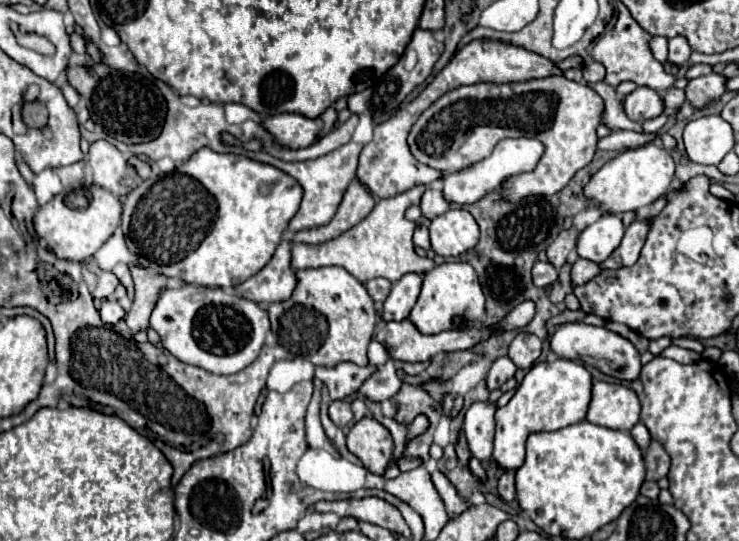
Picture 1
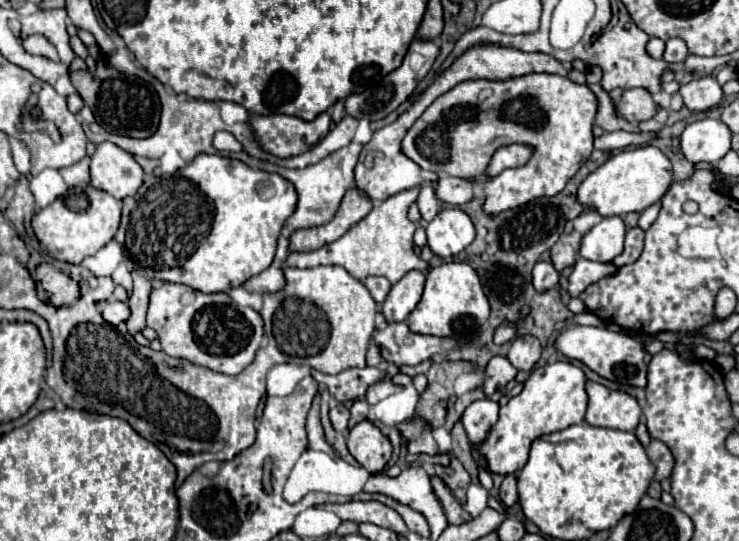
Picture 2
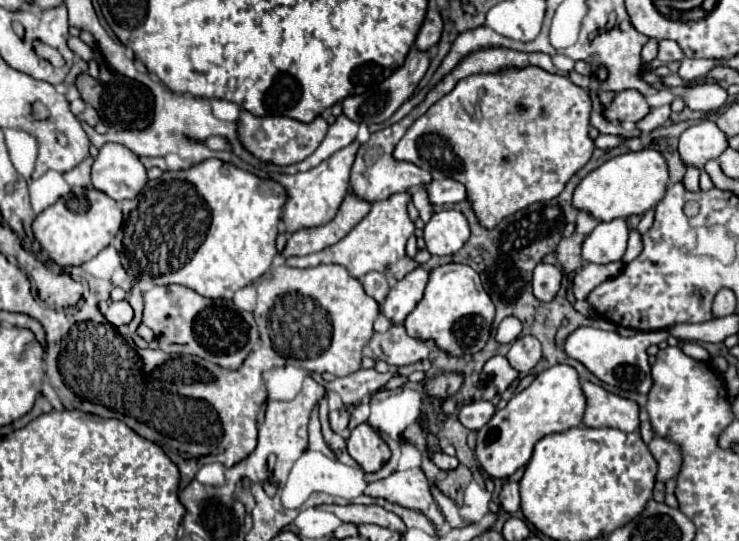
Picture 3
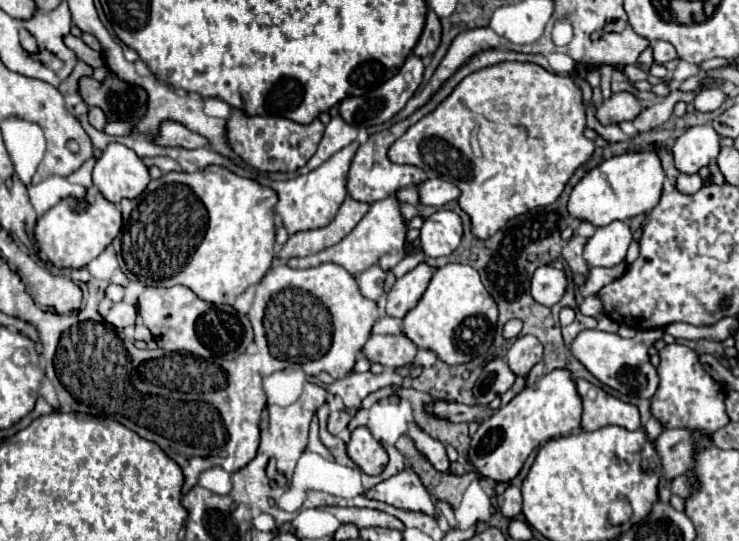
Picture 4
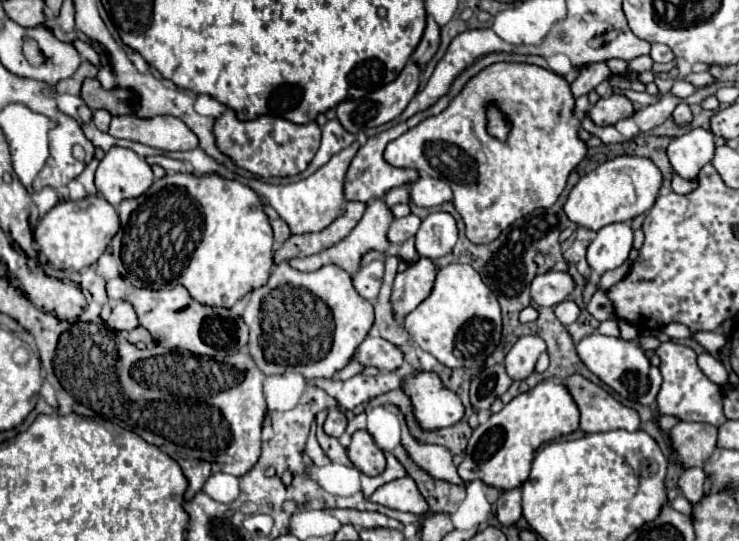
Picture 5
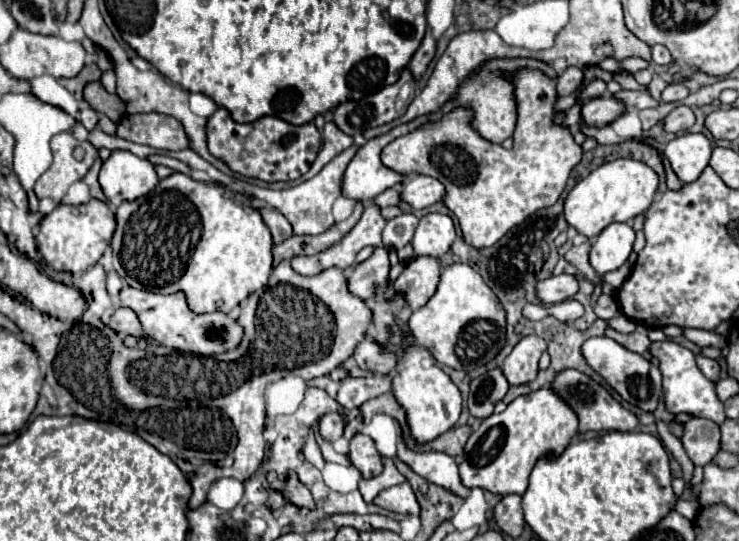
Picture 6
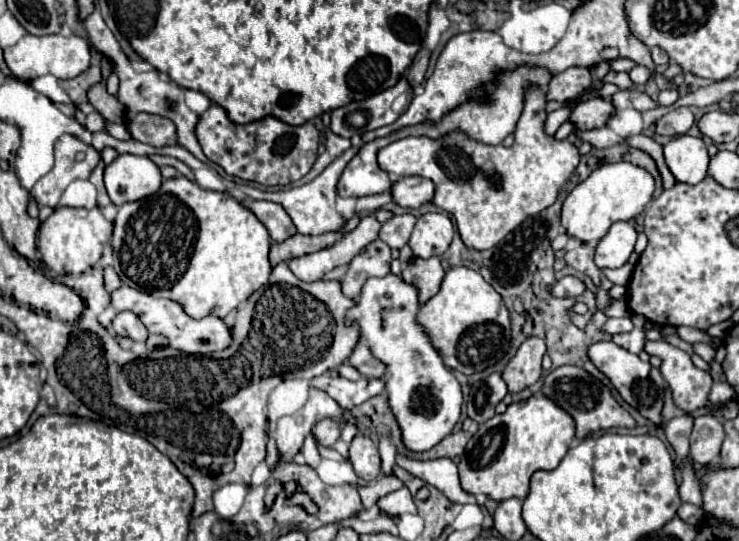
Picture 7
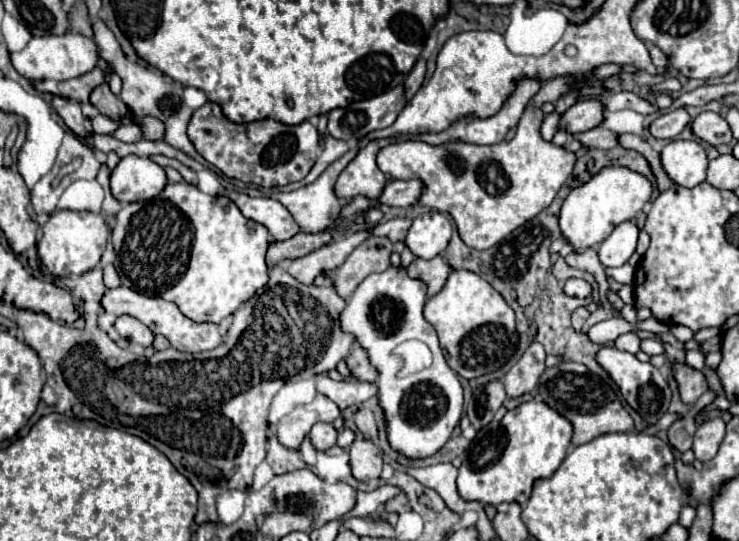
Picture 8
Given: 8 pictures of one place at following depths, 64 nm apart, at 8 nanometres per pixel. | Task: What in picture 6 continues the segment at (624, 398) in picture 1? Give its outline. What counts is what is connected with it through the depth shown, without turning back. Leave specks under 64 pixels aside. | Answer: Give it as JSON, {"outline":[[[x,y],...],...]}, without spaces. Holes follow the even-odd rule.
{"outline":[[[562,370],[554,382],[552,388],[568,402],[568,406],[572,406],[572,410],[578,414],[580,418],[580,432],[600,432],[600,430],[620,430],[620,432],[632,432],[638,426],[638,418],[624,410],[608,392],[604,386],[600,386],[598,382],[594,382],[592,378],[588,378],[586,374],[578,372],[578,370]]]}

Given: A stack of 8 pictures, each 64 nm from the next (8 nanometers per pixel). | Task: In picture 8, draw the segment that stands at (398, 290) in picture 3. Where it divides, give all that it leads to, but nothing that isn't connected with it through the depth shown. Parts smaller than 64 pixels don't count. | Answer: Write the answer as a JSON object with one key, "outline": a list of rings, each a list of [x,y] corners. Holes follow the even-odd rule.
{"outline":[[[434,256],[432,260],[422,260],[416,258],[408,268],[406,268],[410,278],[418,278],[422,282],[426,282],[428,286],[428,296],[434,296],[442,290],[448,274],[452,272],[452,268],[446,264],[446,260],[442,256]]]}

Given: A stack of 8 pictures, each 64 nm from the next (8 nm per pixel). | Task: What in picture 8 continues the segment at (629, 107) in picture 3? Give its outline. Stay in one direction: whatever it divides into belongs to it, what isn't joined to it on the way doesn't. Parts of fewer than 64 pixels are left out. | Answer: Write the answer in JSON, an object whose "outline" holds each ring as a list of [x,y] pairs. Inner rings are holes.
{"outline":[[[596,98],[580,100],[576,102],[570,110],[562,114],[560,128],[576,134],[576,132],[586,132],[590,128],[600,126],[604,120],[604,104]]]}

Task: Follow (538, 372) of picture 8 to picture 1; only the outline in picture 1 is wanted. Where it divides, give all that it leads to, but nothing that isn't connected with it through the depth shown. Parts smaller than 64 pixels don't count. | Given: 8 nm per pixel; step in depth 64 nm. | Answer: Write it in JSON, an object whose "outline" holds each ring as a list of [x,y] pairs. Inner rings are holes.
{"outline":[[[520,332],[512,344],[510,344],[510,360],[518,366],[518,368],[532,368],[540,356],[542,350],[542,340],[530,332]]]}

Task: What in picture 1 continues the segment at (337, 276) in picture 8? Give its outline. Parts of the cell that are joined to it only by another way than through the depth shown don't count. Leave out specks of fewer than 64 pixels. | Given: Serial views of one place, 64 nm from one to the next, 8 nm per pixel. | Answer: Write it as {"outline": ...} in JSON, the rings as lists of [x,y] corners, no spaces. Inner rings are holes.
{"outline":[[[374,278],[374,280],[368,280],[364,286],[366,286],[366,290],[374,302],[384,302],[390,294],[392,282],[386,278]]]}

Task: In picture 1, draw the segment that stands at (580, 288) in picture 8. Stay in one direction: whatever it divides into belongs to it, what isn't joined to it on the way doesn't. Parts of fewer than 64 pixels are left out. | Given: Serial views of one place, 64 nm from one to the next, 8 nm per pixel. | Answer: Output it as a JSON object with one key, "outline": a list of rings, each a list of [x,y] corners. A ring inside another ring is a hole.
{"outline":[[[536,262],[532,268],[532,280],[538,288],[548,288],[558,278],[556,268],[550,262]]]}

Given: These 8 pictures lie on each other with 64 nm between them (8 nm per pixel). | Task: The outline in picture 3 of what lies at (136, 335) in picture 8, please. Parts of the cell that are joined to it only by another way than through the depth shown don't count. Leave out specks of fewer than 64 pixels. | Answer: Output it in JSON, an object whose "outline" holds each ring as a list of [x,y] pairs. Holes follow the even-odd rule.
{"outline":[[[122,300],[122,302],[112,302],[112,304],[108,306],[108,310],[106,310],[104,316],[106,316],[106,320],[108,320],[110,324],[122,326],[122,324],[130,324],[134,312],[132,312],[130,304],[128,304],[126,300]]]}

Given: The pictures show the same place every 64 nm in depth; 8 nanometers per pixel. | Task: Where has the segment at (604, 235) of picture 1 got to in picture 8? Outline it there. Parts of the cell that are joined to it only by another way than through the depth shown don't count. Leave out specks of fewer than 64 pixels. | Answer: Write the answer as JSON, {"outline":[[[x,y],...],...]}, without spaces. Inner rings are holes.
{"outline":[[[632,220],[618,224],[612,234],[600,244],[598,258],[602,266],[622,266],[636,250],[638,228]]]}

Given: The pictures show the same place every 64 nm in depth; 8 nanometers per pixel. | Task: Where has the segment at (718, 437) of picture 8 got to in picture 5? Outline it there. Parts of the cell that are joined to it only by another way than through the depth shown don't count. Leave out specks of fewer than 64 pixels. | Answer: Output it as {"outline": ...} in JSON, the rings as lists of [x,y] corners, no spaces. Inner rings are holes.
{"outline":[[[680,422],[670,430],[670,446],[674,450],[674,462],[682,468],[694,468],[694,466],[702,466],[708,456],[714,452],[716,448],[716,438],[718,438],[718,430],[710,424],[696,424],[696,422]]]}

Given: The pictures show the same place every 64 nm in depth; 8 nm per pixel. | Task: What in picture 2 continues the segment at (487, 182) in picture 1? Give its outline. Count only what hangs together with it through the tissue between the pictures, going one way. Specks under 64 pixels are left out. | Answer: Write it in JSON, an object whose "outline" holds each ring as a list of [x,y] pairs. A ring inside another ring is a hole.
{"outline":[[[508,144],[508,146],[498,148],[498,152],[494,152],[494,156],[486,168],[486,176],[494,178],[500,172],[504,172],[506,168],[520,168],[522,164],[528,164],[532,152],[534,152],[534,148],[528,144]],[[448,176],[448,178],[440,178],[438,180],[438,198],[446,204],[466,204],[474,198],[474,186],[476,182],[466,180],[466,178],[458,178],[458,176]]]}

